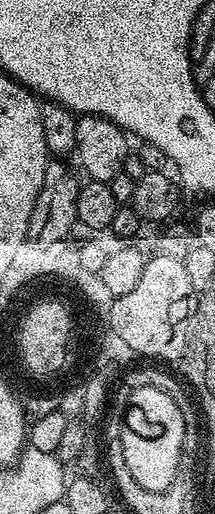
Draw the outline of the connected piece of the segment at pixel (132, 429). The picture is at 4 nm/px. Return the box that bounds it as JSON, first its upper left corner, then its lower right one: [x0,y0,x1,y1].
[117,385,189,492]

